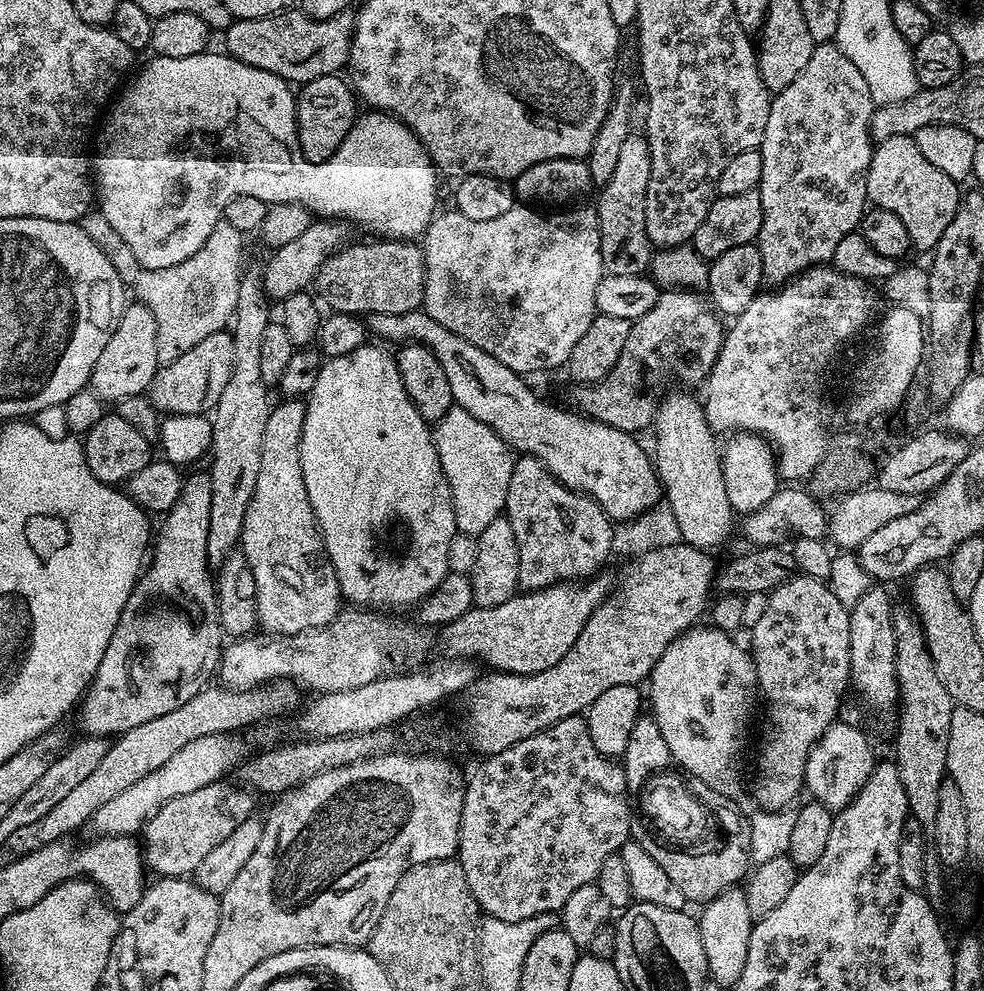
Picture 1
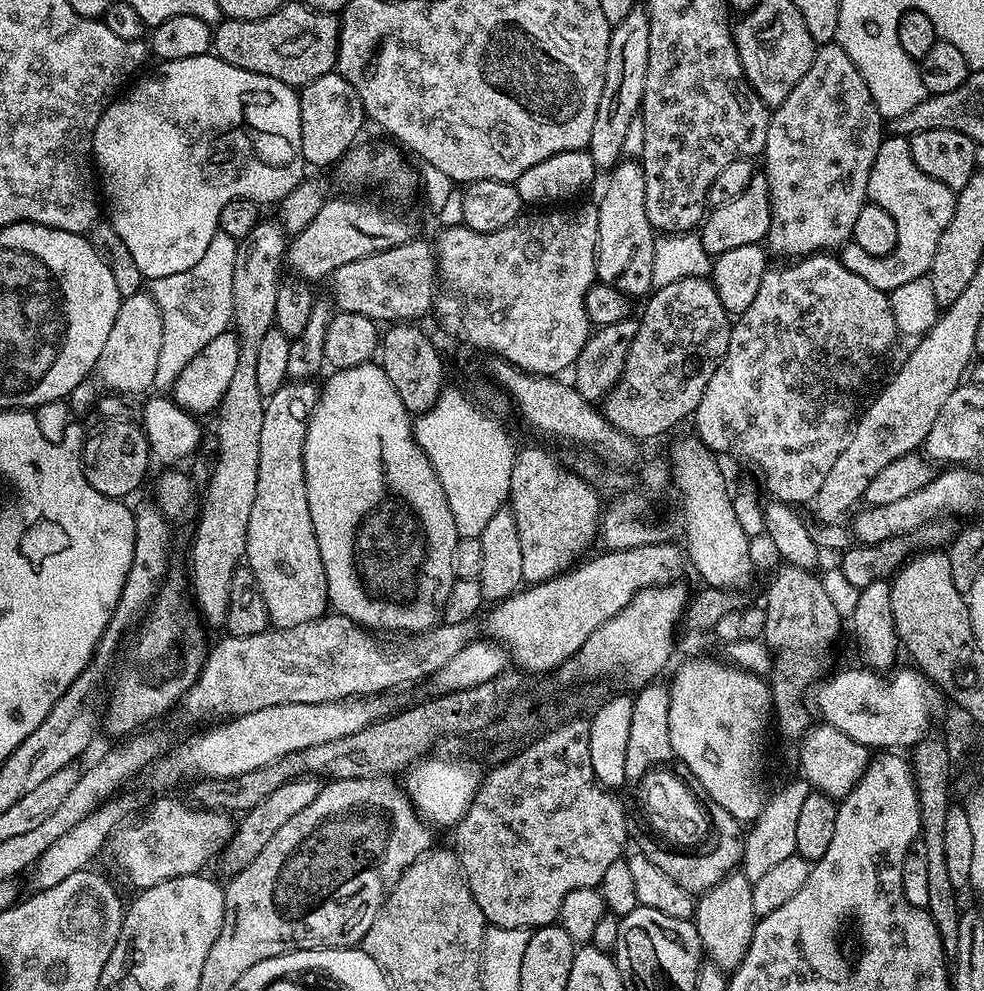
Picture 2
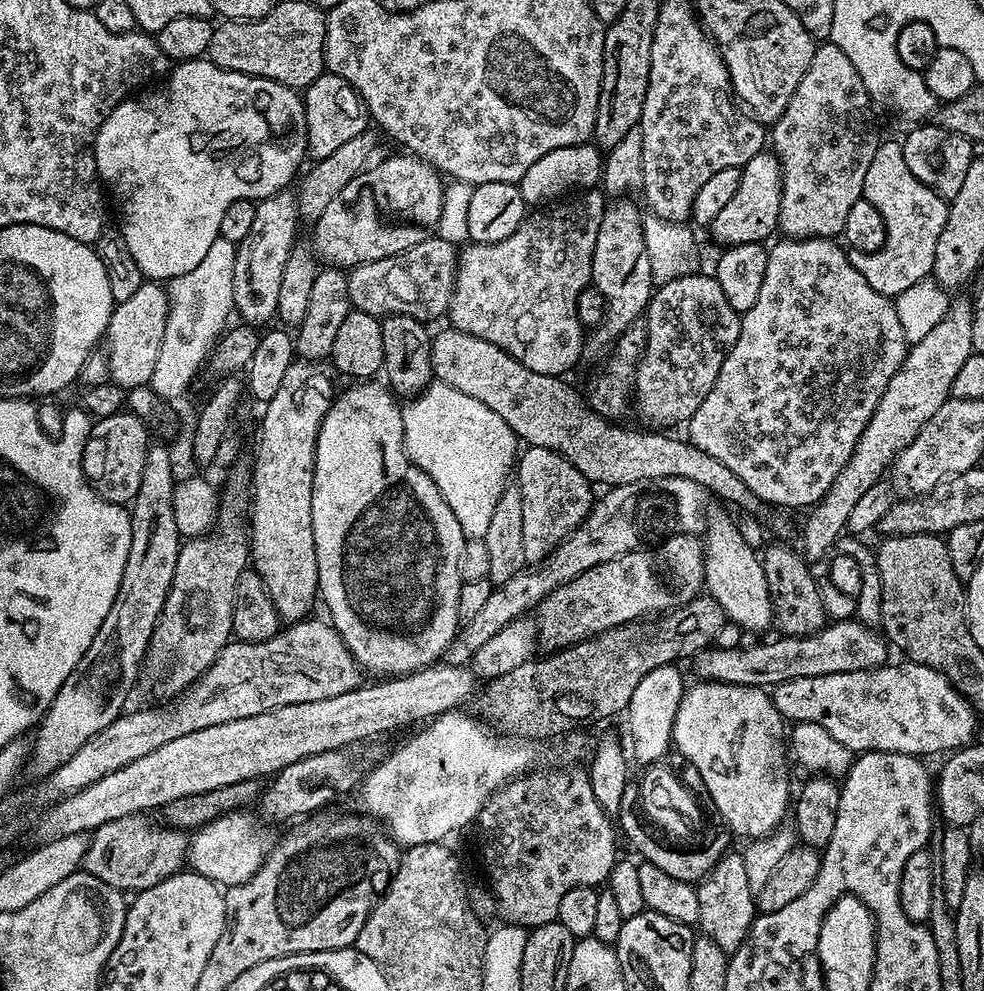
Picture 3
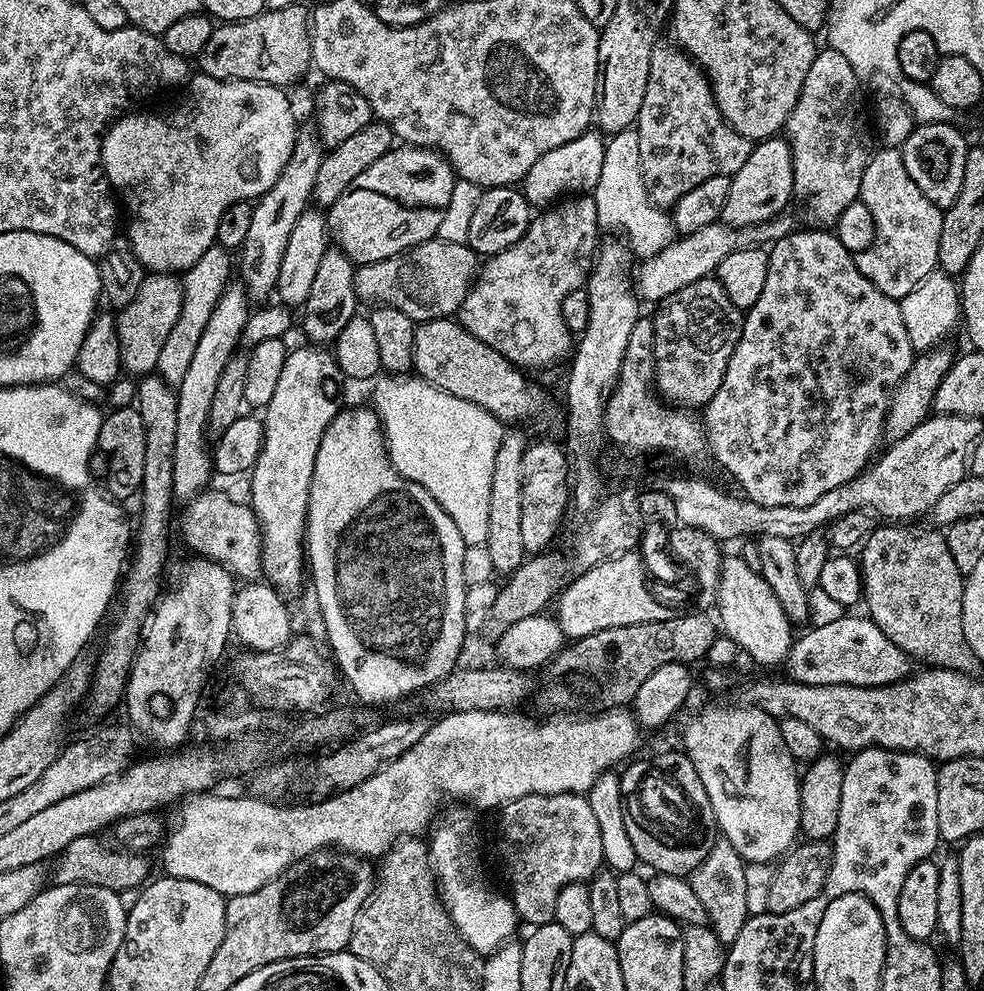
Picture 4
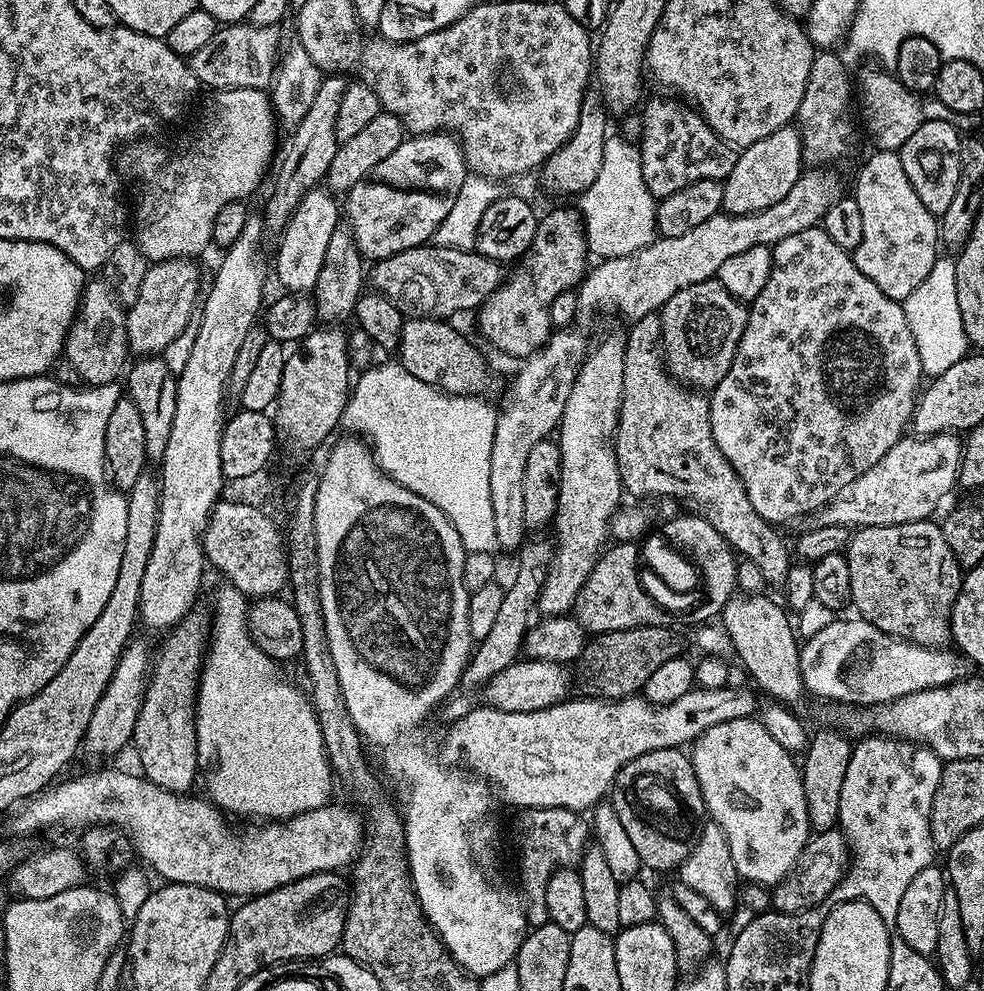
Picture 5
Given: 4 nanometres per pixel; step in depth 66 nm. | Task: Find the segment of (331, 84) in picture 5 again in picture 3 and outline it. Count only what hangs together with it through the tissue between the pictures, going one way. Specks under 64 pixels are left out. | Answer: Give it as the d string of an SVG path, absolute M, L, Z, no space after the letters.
M295 191L275 192L257 203L254 223L246 233L246 238L242 238L242 242L236 245L234 258L232 306L235 315L240 315L239 319L243 323L253 326L271 325L277 319L282 273L286 270L286 258L290 258L292 249L298 243L296 227L299 224L302 224L302 217Z

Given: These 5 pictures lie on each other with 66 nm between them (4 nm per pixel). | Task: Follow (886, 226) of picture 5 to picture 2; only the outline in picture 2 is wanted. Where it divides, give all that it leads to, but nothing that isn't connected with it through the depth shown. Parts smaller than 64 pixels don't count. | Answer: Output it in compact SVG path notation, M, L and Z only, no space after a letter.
M888 134L881 140L870 170L868 200L882 206L882 210L894 218L898 240L894 250L885 256L866 254L862 246L849 242L838 252L842 266L858 274L858 278L870 282L870 286L887 293L905 282L912 282L914 278L927 276L928 267L934 262L934 250L938 250L938 238L942 238L942 230L946 230L946 226L950 226L950 218L954 218L956 192L918 168L918 162L914 162L911 139L907 135Z

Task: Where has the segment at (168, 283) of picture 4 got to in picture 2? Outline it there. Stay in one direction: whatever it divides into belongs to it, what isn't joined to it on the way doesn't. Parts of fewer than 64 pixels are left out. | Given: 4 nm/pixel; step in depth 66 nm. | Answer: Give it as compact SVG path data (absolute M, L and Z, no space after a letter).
M148 290L121 299L118 318L114 318L114 326L106 337L106 346L102 346L102 354L94 369L99 383L107 391L109 388L112 392L125 392L132 396L135 392L147 393L153 387L154 370L157 369L158 354L161 351L162 316L158 302Z

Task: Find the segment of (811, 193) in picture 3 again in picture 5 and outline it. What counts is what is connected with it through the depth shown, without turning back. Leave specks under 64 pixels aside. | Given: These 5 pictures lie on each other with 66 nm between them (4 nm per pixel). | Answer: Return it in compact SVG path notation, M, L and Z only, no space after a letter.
M820 50L813 55L810 78L806 78L806 94L802 94L798 127L804 147L804 162L808 166L832 166L835 160L850 155L856 148L858 116L854 111L854 76L834 55L830 50Z

